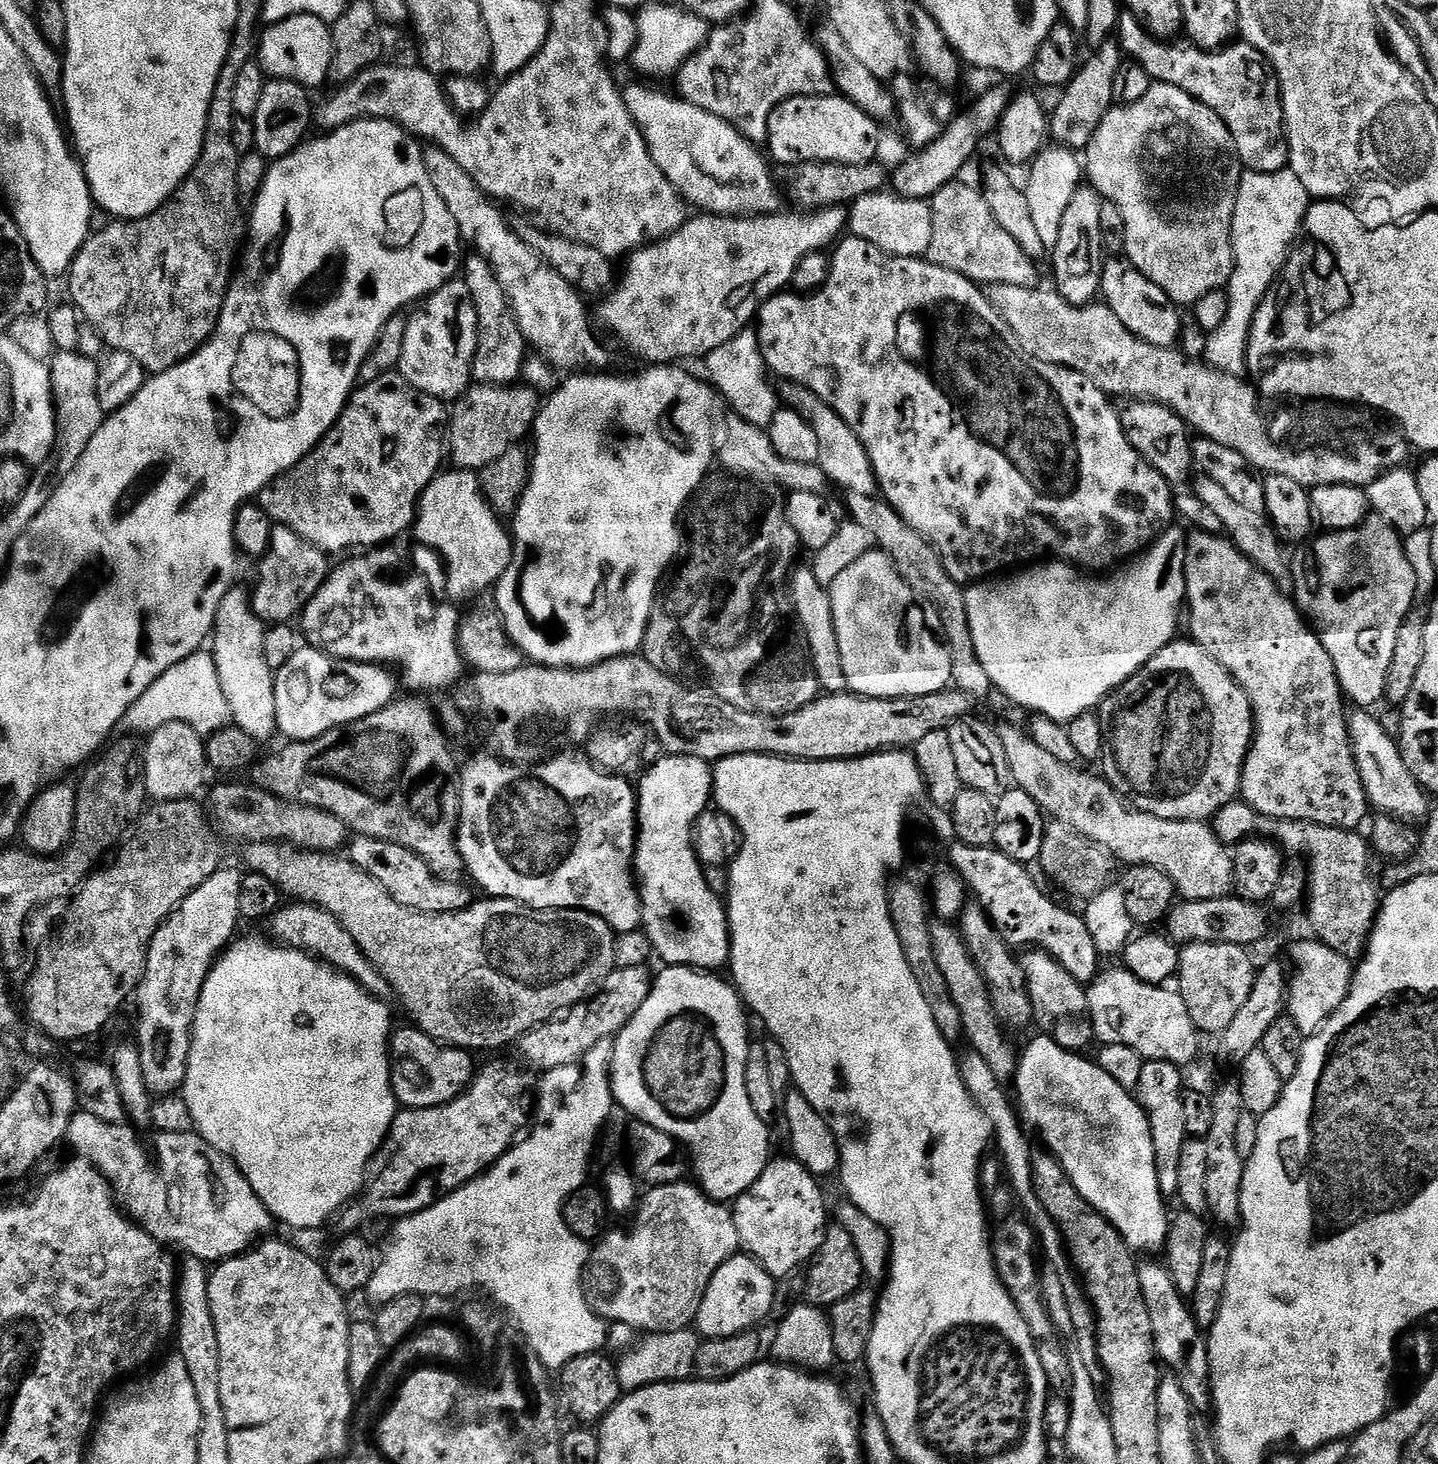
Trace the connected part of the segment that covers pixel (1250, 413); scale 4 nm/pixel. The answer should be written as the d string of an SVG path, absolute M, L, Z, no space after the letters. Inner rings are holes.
M985 284L983 285L984 296L990 302L990 306L994 306L994 310L998 310L998 314L1002 318L1002 322L1014 334L1014 338L1020 343L1023 350L1026 350L1034 358L1038 358L1047 364L1061 364L1063 368L1073 368L1076 372L1082 373L1086 378L1090 378L1094 382L1094 386L1098 386L1098 390L1102 390L1110 398L1116 396L1124 396L1128 400L1153 400L1159 404L1164 404L1174 414L1178 414L1178 418L1182 418L1189 429L1196 428L1201 437L1206 440L1218 442L1218 446L1230 446L1230 450L1238 450L1238 454L1242 454L1242 458L1246 458L1246 462L1250 462L1252 467L1261 474L1270 476L1281 476L1282 478L1294 478L1296 480L1296 472L1304 472L1304 468L1296 468L1296 456L1292 456L1292 452L1280 452L1280 448L1272 448L1272 444L1268 444L1268 436L1264 436L1264 428L1266 420L1262 411L1262 400L1258 395L1257 389L1244 376L1235 376L1234 374L1226 374L1222 370L1212 368L1208 363L1195 360L1192 356L1180 352L1179 347L1163 348L1162 346L1150 346L1150 342L1142 342L1142 338L1138 338L1134 334L1130 334L1130 330L1126 330L1126 326L1122 326L1122 322L1118 322L1118 318L1114 318L1114 314L1108 309L1108 305L1103 302L1093 302L1084 305L1083 308L1076 308L1070 302L1066 302L1066 298L1062 298L1054 290L1048 292L1044 286L1035 288L1027 288L1026 286L1002 286L1001 284Z

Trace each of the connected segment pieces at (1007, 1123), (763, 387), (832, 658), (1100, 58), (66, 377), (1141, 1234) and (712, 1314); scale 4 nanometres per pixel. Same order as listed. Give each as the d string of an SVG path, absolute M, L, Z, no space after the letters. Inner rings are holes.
M973 1050L966 1052L965 1056L961 1055L958 1060L962 1082L970 1094L970 1098L974 1098L974 1102L980 1107L982 1114L986 1114L986 1118L992 1123L994 1144L995 1147L1000 1147L1001 1157L999 1156L999 1159L1002 1161L1002 1168L1006 1173L1007 1183L1010 1185L1015 1199L1017 1201L1019 1199L1031 1201L1035 1194L1034 1178L1032 1178L1031 1174L1034 1146L1031 1146L1028 1142L1027 1134L1029 1135L1029 1133L1026 1131L1017 1109L1010 1099L1010 1092L1005 1083L1000 1082L994 1076L993 1071L990 1070L989 1063L982 1058L980 1053ZM1006 1089L1008 1089L1008 1092Z
M745 330L738 333L726 346L718 346L706 357L708 376L713 389L732 407L731 411L746 422L767 430L778 410L778 396L770 379L768 363L762 358L760 343L755 331Z
M797 567L791 573L788 581L787 591L790 593L790 608L794 613L795 623L798 625L805 644L808 646L808 655L812 658L812 669L816 671L816 678L820 683L821 689L825 693L843 692L847 689L846 670L842 670L842 654L838 650L838 634L834 630L834 622L832 621L832 597L829 589L822 585L821 577L817 576L811 567Z
M1115 39L1105 41L1092 52L1093 56L1088 61L1077 67L1069 84L1064 85L1059 93L1060 101L1056 109L1050 112L1050 136L1061 148L1083 150L1088 147L1090 138L1094 138L1094 130L1106 118L1106 114L1114 106L1114 77L1118 75L1122 63L1120 45Z
M57 351L50 361L50 367L52 393L56 399L56 448L64 466L71 466L78 462L78 458L82 458L86 446L90 446L90 438L98 434L106 419L102 402L98 402L100 365L78 351Z
M1036 1034L1029 1042L1028 1049L1019 1053L1019 1064L1014 1075L1015 1103L1027 1127L1036 1128L1037 1134L1044 1139L1043 1147L1061 1164L1078 1194L1115 1226L1133 1253L1159 1253L1166 1242L1170 1216L1169 1213L1164 1213L1166 1197L1160 1193L1158 1186L1150 1122L1135 1095L1120 1086L1114 1078L1110 1078L1095 1059L1087 1060L1086 1057L1087 1055L1058 1046L1058 1042L1049 1036Z
M731 1256L718 1266L714 1278L710 1278L710 1286L706 1286L702 1306L698 1306L695 1331L704 1340L717 1340L755 1329L755 1324L762 1323L776 1304L776 1284L774 1277L753 1256Z

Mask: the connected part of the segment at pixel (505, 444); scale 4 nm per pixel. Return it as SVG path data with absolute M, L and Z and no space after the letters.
M476 384L455 401L446 432L446 448L457 469L479 470L490 466L494 458L502 458L506 450L517 447L520 439L533 431L536 417L540 415L542 396L540 400L534 389L520 387Z

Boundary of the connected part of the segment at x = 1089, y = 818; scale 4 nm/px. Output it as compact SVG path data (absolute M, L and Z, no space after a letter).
M1012 724L999 725L1002 750L1010 762L1010 774L1015 787L1026 790L1034 802L1053 821L1073 828L1080 836L1102 846L1121 865L1154 866L1174 882L1177 893L1186 900L1222 898L1233 891L1233 853L1216 837L1202 820L1167 820L1154 814L1133 810L1118 795L1112 785L1099 775L1079 772L1079 767L1058 762L1042 750L1027 731Z

